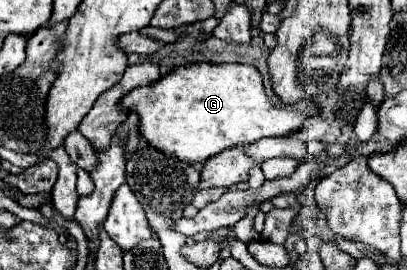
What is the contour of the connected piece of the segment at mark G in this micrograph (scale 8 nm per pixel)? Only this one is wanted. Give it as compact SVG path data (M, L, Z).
M204 62L174 68L156 82L130 90L122 98L122 106L126 112L138 114L138 132L152 148L188 164L206 162L226 148L260 138L288 136L304 128L308 116L318 114L316 106L274 108L254 66Z

